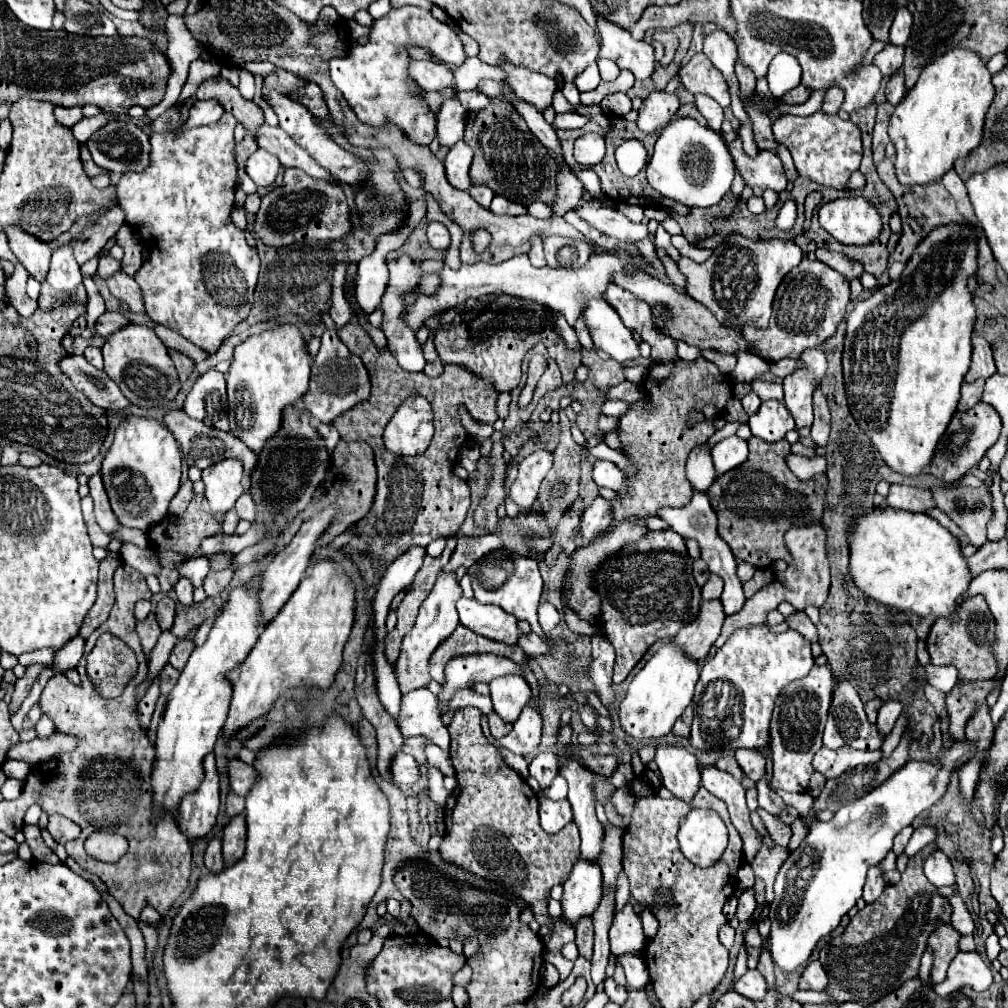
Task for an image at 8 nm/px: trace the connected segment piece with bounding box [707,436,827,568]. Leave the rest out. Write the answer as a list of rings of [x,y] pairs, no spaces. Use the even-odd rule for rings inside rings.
[[[753,436],[749,440],[749,458],[719,476],[707,490],[719,518],[717,532],[731,546],[737,562],[749,562],[755,568],[767,568],[777,560],[791,562],[791,554],[783,544],[783,532],[791,524],[807,524],[807,520],[819,520],[823,514],[827,476],[819,474],[809,482],[801,482],[785,464],[787,454],[787,440],[765,442]]]

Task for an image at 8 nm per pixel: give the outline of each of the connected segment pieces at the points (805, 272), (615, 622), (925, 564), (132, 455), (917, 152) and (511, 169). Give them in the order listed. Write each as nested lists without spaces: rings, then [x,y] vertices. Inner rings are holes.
[[[803,258],[777,288],[769,328],[743,328],[743,336],[767,362],[777,362],[781,358],[799,358],[803,350],[815,348],[835,334],[837,324],[847,312],[847,304],[849,280],[819,260]]]
[[[659,530],[625,544],[595,570],[593,588],[601,598],[599,628],[617,650],[613,670],[615,684],[627,678],[653,642],[675,636],[683,624],[697,618],[701,588],[695,584],[691,564],[693,560],[687,554],[685,540],[673,530]]]
[[[891,506],[871,508],[853,522],[849,534],[849,574],[853,584],[873,600],[901,612],[923,616],[953,616],[957,612],[955,600],[967,590],[971,576],[967,572],[967,560],[961,556],[959,540],[943,528],[935,518],[927,514],[911,514],[895,510]]]
[[[131,416],[117,432],[103,460],[103,484],[121,526],[147,530],[165,518],[181,482],[181,452],[173,434],[157,420]]]
[[[953,48],[943,54],[939,60],[929,64],[913,90],[905,94],[905,98],[897,104],[891,120],[889,120],[889,138],[895,144],[895,172],[901,184],[915,186],[915,184],[929,184],[939,180],[947,170],[953,168],[957,158],[965,158],[975,150],[983,138],[983,124],[985,114],[995,98],[995,88],[991,84],[991,74],[983,60],[979,60],[977,52]]]
[[[501,82],[501,98],[493,98],[491,104],[483,110],[475,110],[475,112],[467,112],[467,128],[465,128],[465,142],[467,146],[473,148],[473,164],[469,170],[471,182],[473,184],[485,184],[491,186],[495,194],[501,194],[513,202],[525,204],[529,206],[531,202],[545,202],[545,204],[553,204],[555,198],[555,176],[557,176],[557,164],[555,160],[547,154],[547,150],[543,148],[543,144],[539,144],[539,140],[535,140],[535,136],[531,136],[523,116],[515,110],[515,100],[517,96],[513,94],[511,86]]]

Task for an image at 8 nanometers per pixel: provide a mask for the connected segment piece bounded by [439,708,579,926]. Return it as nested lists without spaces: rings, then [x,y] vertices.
[[[463,708],[455,714],[449,734],[451,734],[451,762],[455,768],[455,778],[457,786],[451,792],[447,806],[445,806],[445,836],[439,846],[441,854],[445,860],[455,862],[463,866],[467,872],[477,874],[481,878],[493,880],[517,896],[521,896],[529,908],[535,912],[537,922],[549,924],[549,912],[547,912],[547,902],[549,902],[549,890],[555,884],[563,884],[569,878],[569,872],[573,864],[579,858],[579,832],[575,824],[567,824],[557,834],[547,834],[541,824],[539,824],[539,814],[537,814],[537,794],[533,788],[521,778],[515,770],[511,770],[501,754],[499,746],[493,746],[487,742],[483,730],[481,730],[481,712],[477,708]]]

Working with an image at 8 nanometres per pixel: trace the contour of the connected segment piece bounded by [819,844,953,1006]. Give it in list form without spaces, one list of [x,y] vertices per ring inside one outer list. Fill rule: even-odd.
[[[929,844],[909,858],[907,870],[901,874],[901,882],[885,886],[883,894],[875,902],[867,904],[849,920],[843,934],[825,938],[819,958],[829,976],[825,992],[831,1000],[853,1000],[867,1006],[917,976],[921,956],[927,948],[927,938],[937,926],[947,924],[953,912],[949,898],[941,896],[923,874],[923,860],[935,850],[937,846]]]

